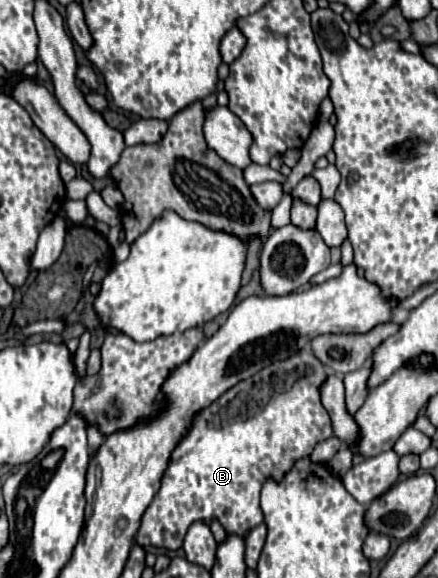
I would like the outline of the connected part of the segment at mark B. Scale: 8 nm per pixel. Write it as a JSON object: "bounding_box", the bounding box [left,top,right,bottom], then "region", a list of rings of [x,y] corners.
{"bounding_box":[135,352,333,550],"region":[[[299,352],[285,362],[273,362],[273,366],[257,372],[251,380],[247,380],[247,384],[229,388],[211,406],[197,412],[193,416],[189,434],[185,434],[169,458],[161,486],[141,518],[135,544],[141,548],[155,546],[165,550],[179,550],[193,522],[211,524],[211,520],[219,520],[227,534],[237,536],[243,536],[253,526],[261,524],[263,514],[259,506],[259,494],[263,482],[269,478],[281,478],[285,470],[293,468],[293,462],[309,456],[317,442],[333,436],[331,418],[321,406],[319,398],[319,386],[325,378],[325,366],[311,352]]]}

